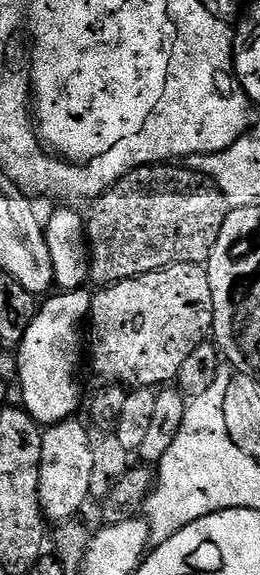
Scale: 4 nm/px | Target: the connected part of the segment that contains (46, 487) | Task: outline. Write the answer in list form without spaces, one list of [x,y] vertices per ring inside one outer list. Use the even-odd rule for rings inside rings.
[[[79,418],[62,420],[60,424],[50,425],[43,433],[41,446],[41,470],[39,471],[39,501],[43,507],[43,515],[48,521],[55,520],[56,525],[66,524],[76,519],[79,511],[92,499],[89,481],[93,474],[93,454],[91,453],[91,432],[88,425],[82,424]]]

